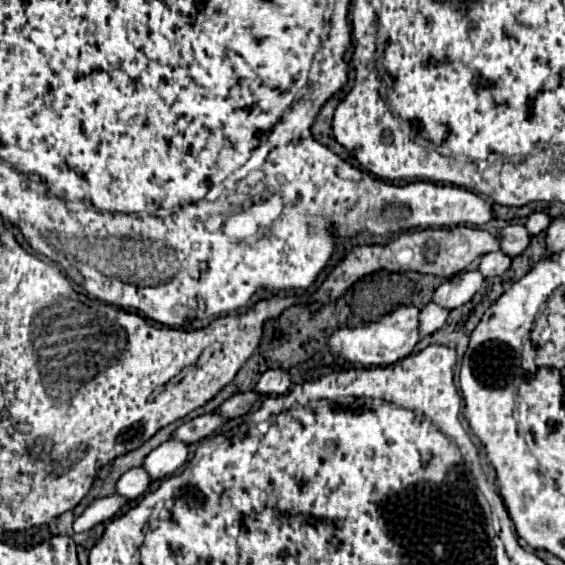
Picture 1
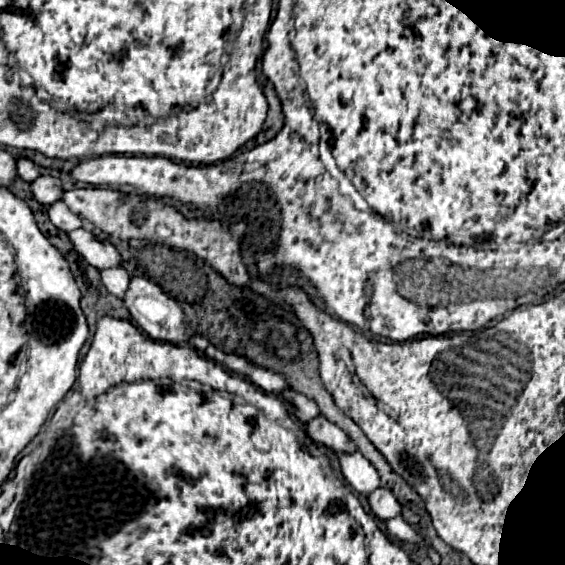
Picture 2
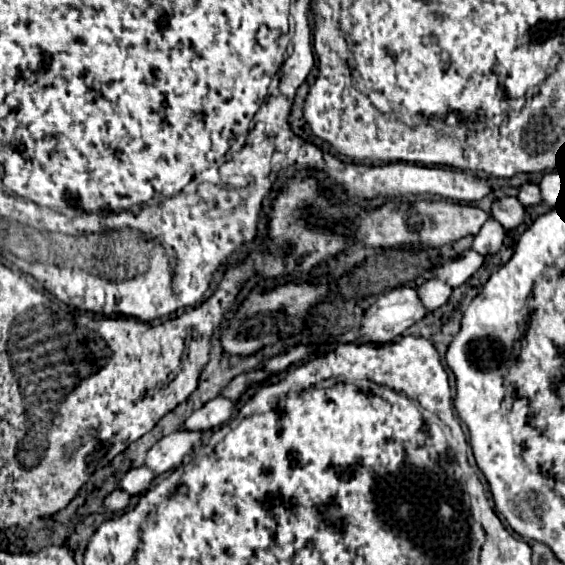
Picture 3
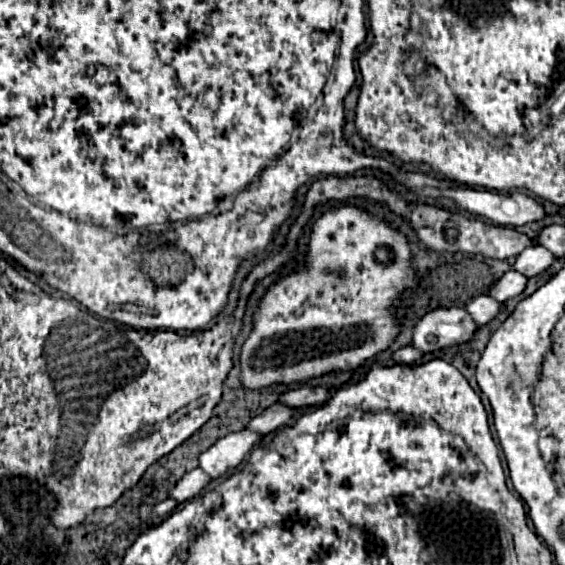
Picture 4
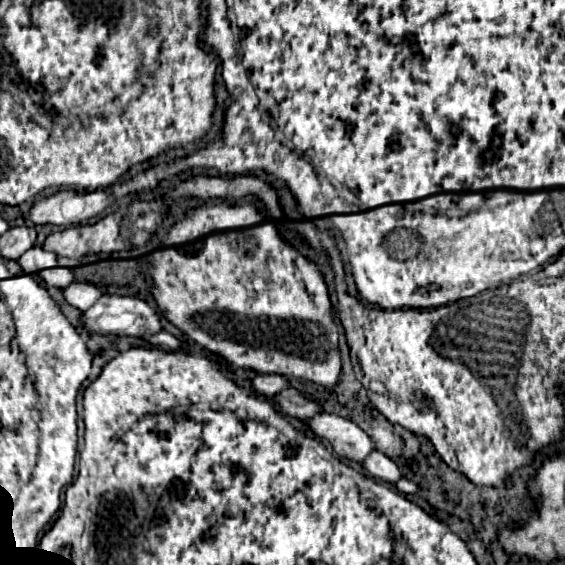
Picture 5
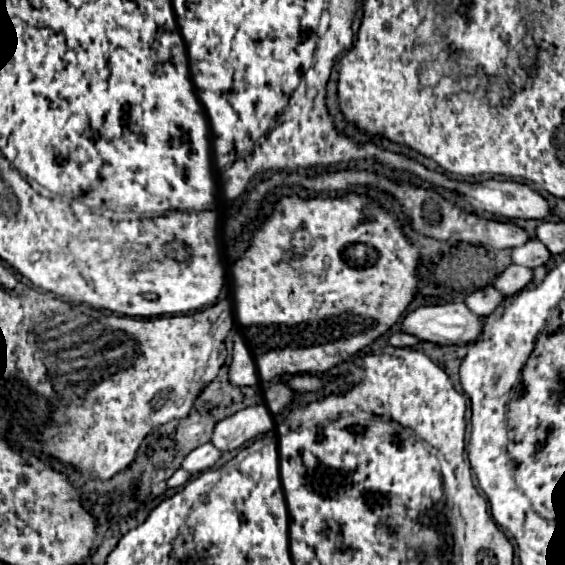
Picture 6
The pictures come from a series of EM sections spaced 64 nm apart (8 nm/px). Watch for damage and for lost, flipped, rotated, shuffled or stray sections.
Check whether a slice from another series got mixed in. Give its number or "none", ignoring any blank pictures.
none

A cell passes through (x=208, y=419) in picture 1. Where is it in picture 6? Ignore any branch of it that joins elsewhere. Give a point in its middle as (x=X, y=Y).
(x=278, y=397)

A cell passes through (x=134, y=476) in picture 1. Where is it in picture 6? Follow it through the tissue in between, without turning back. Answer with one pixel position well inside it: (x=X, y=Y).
(x=206, y=457)

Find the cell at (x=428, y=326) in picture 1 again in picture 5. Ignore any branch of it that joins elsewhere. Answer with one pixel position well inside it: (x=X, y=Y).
(x=81, y=295)

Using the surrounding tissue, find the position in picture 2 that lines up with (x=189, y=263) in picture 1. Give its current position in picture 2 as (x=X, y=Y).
(x=379, y=277)

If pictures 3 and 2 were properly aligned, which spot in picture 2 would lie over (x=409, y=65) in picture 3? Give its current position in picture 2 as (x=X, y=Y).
(x=158, y=61)

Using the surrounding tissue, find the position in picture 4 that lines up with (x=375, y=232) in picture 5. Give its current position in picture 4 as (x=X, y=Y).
(x=197, y=253)

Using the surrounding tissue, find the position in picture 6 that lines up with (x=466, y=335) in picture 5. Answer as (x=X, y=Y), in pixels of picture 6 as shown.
(x=98, y=345)

